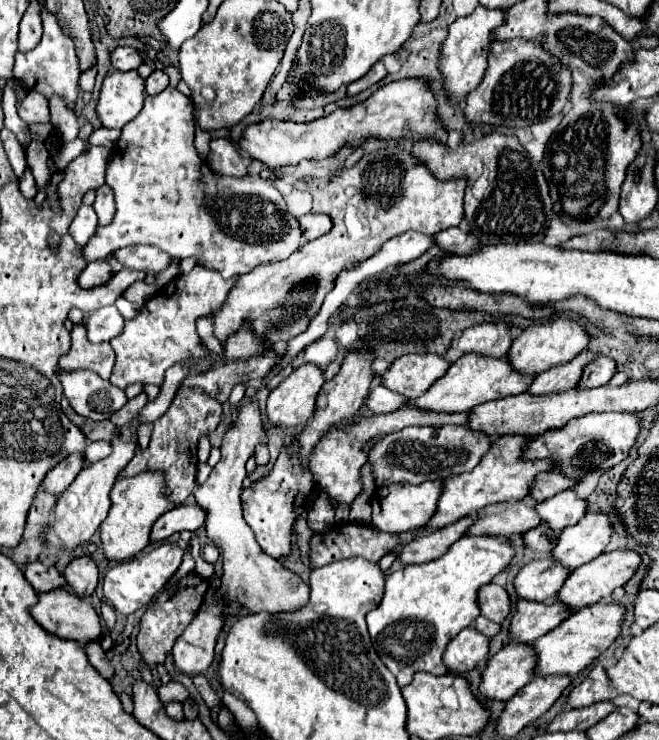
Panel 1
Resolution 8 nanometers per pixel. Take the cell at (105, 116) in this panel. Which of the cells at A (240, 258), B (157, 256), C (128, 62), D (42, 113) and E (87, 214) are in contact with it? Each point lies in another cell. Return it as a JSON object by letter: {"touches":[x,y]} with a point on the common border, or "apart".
{"A":{"touches":[136,115]},"B":"apart","C":{"touches":[123,70]},"D":"apart","E":"apart"}

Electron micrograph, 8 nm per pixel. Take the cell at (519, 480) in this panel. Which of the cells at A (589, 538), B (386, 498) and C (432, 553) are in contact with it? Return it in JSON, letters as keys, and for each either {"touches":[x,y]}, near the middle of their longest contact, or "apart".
{"A":"apart","B":{"touches":[434,509]},"C":{"touches":[443,526]}}

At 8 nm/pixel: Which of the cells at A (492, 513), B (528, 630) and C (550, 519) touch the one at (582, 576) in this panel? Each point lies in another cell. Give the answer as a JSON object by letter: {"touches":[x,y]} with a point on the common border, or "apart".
{"A":"apart","B":{"touches":[564,604]},"C":"apart"}

